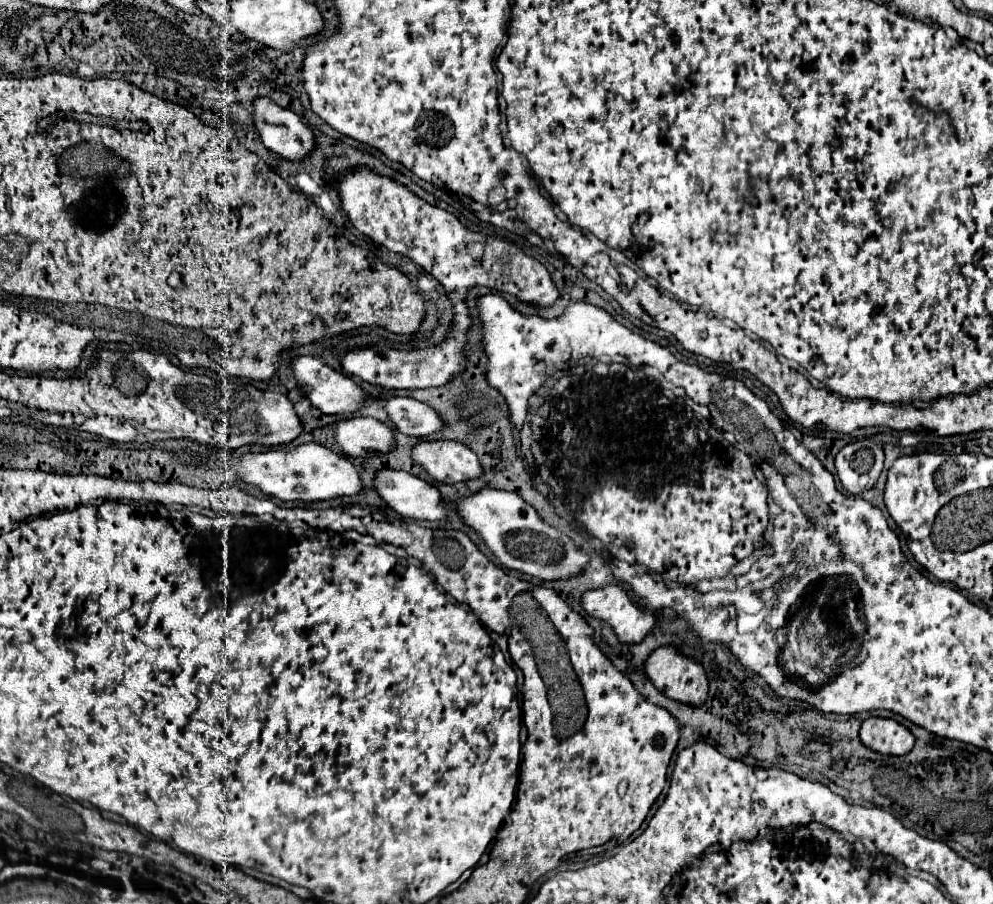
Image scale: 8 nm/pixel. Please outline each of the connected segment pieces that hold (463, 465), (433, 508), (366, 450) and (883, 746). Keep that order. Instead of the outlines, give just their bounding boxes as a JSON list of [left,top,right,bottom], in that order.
[[411,441,481,485],[373,469,445,521],[331,417,393,457],[859,717,913,755]]

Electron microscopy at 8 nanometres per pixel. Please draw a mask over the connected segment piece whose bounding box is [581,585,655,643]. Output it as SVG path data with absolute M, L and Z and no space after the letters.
M619 585L585 591L581 595L581 607L593 619L607 623L621 643L639 643L655 625L655 617L637 603L631 603Z

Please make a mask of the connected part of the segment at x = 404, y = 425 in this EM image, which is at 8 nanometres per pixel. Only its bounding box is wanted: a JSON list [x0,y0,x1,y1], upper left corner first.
[385,397,443,437]

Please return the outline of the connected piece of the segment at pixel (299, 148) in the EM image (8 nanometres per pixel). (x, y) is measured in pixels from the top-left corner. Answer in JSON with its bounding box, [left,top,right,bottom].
[251,97,313,161]

